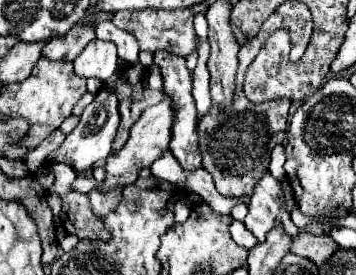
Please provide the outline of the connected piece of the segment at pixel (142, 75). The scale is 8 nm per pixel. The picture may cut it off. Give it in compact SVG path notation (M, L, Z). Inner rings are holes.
M130 64L128 70L118 70L104 86L116 90L120 98L120 128L112 144L112 152L122 150L122 146L128 140L128 132L132 124L140 118L140 114L152 106L158 104L164 98L164 92L154 92L148 88L148 68Z

